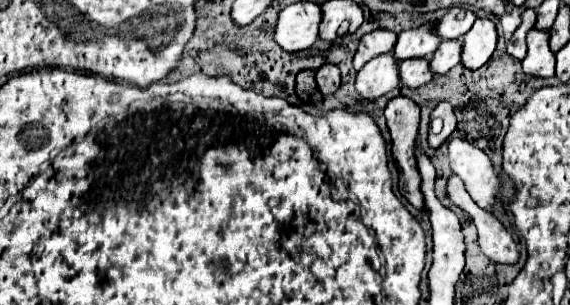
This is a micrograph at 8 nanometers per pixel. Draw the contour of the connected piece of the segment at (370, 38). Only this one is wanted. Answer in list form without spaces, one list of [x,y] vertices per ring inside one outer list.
[[[375,30],[375,32],[365,34],[353,58],[353,68],[361,70],[365,62],[369,62],[369,58],[377,58],[377,54],[391,52],[395,42],[397,42],[397,34],[393,34],[391,30]]]

